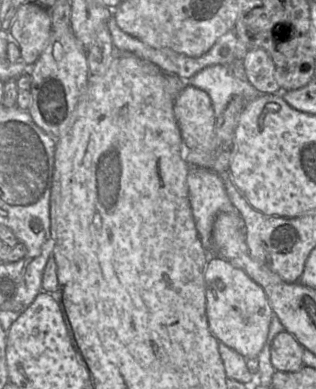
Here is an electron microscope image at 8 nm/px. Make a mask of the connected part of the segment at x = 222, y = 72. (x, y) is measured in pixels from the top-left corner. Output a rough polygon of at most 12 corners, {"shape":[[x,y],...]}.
{"shape":[[226,65],[208,66],[186,84],[209,95],[216,117],[236,95],[261,95]]}

